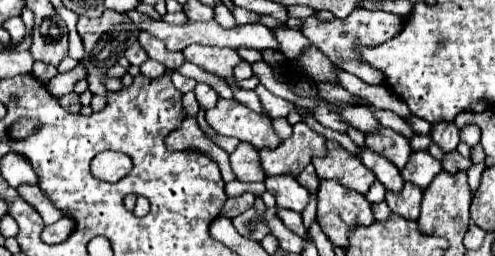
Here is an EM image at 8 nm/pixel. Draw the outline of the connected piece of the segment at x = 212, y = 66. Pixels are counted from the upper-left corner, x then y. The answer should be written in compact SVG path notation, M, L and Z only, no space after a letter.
M198 44L188 46L184 50L184 56L188 62L224 78L228 84L234 80L234 74L232 74L234 64L240 62L240 56L232 48L210 48L210 46L198 46Z

